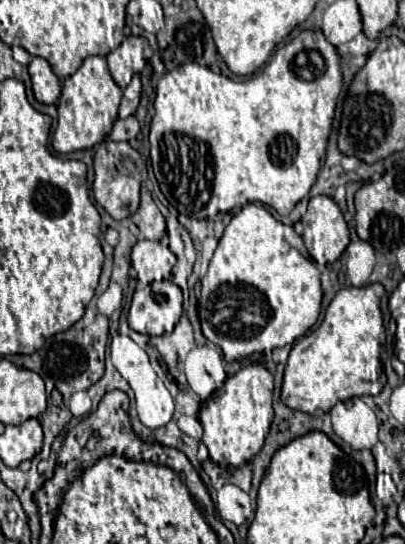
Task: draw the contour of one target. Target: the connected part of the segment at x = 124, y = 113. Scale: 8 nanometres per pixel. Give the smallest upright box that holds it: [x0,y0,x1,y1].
[119,75,141,119]

